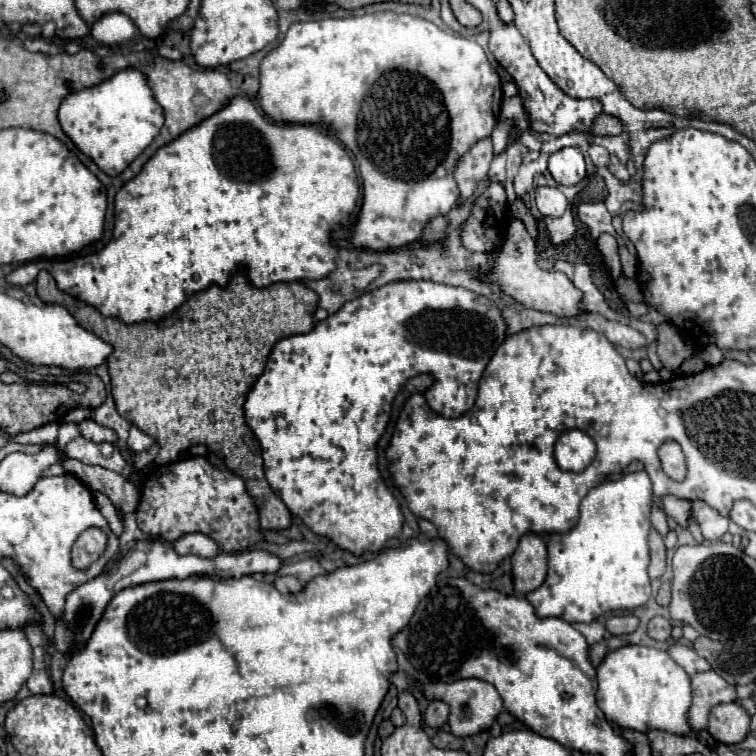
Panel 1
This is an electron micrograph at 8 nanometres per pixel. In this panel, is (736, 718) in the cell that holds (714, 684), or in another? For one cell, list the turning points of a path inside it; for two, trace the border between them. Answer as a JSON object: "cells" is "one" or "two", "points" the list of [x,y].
{"cells":"two","points":[[707,729],[708,715],[715,706],[718,706],[722,703],[731,703],[737,700]]}

